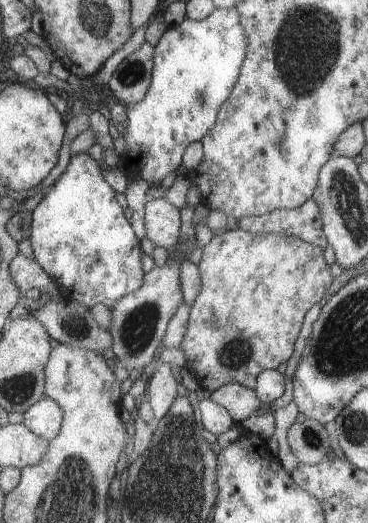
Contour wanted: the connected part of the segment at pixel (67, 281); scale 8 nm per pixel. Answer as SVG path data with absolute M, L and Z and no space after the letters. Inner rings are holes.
M80 153L70 157L70 162L66 167L66 171L62 173L55 181L54 185L50 187L47 194L42 197L42 200L30 215L30 242L31 251L33 254L34 262L56 283L60 288L61 298L68 302L75 302L79 304L84 310L90 310L94 305L101 303L105 308L112 308L118 300L121 300L123 296L136 292L141 288L142 284L142 251L140 251L140 243L134 236L126 217L122 215L122 207L116 203L114 199L114 191L110 189L110 185L102 179L100 175L100 169L98 169L97 163L92 160L87 153Z

